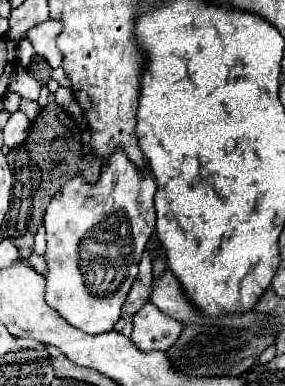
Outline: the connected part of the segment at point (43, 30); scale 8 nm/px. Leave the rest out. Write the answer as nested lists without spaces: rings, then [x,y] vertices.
[[[48,20],[36,28],[32,28],[32,32],[28,32],[28,40],[34,46],[34,52],[38,56],[42,56],[52,68],[58,68],[62,62],[62,54],[56,48],[56,34],[62,30],[62,24],[56,20]]]

